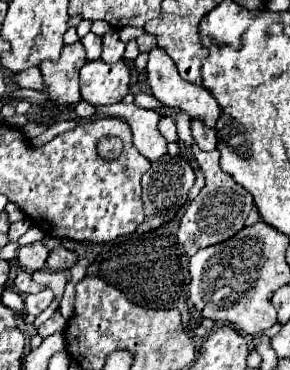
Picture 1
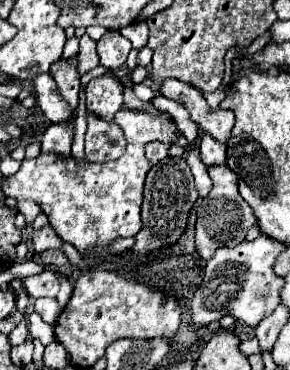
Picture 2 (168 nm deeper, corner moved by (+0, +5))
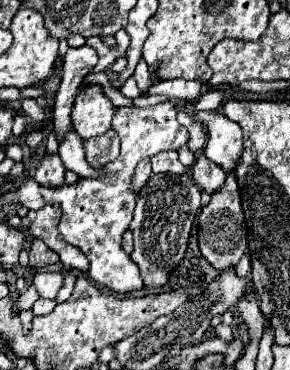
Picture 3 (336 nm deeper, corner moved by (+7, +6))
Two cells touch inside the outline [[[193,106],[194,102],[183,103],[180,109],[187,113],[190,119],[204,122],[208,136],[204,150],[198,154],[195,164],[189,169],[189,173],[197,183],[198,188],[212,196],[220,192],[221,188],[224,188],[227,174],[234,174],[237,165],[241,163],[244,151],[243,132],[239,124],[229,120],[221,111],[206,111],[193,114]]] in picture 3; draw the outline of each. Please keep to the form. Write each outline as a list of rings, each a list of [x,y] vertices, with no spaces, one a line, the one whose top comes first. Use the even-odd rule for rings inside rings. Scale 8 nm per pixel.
[[[194,102],[183,103],[180,109],[196,121],[204,122],[207,144],[204,155],[210,161],[221,166],[226,174],[234,174],[237,165],[241,163],[244,151],[244,140],[241,126],[231,121],[221,111],[206,111],[193,114]]]
[[[203,151],[198,154],[195,164],[189,169],[189,173],[197,183],[198,188],[211,196],[224,188],[227,178],[224,169],[210,161]]]

